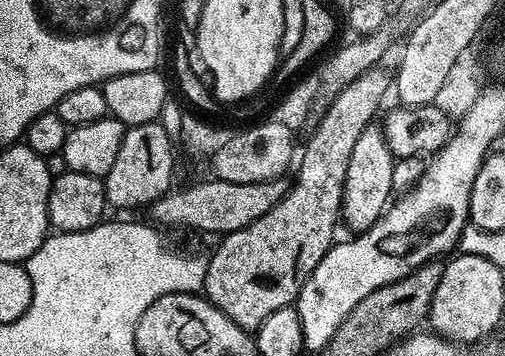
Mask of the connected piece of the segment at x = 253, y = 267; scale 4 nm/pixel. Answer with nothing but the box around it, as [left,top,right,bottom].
[202,151,346,333]

